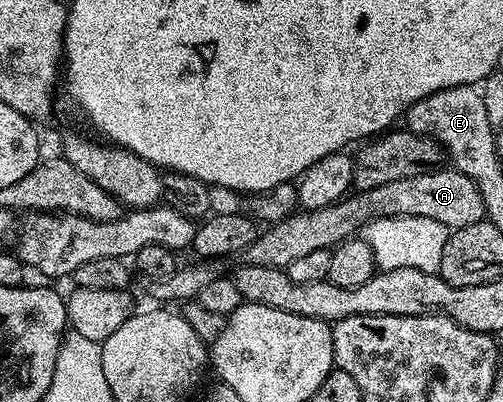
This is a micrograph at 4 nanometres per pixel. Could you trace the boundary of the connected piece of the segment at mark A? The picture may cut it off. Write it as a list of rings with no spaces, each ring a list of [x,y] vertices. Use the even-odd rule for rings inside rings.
[[[436,168],[423,174],[409,176],[405,180],[393,180],[372,190],[361,190],[316,210],[299,210],[280,222],[272,222],[247,248],[238,254],[242,265],[261,264],[286,268],[292,260],[309,252],[331,250],[352,236],[358,235],[374,218],[397,216],[425,216],[437,220],[448,231],[460,230],[469,224],[477,224],[485,218],[485,200],[477,184],[469,176],[454,168]]]

